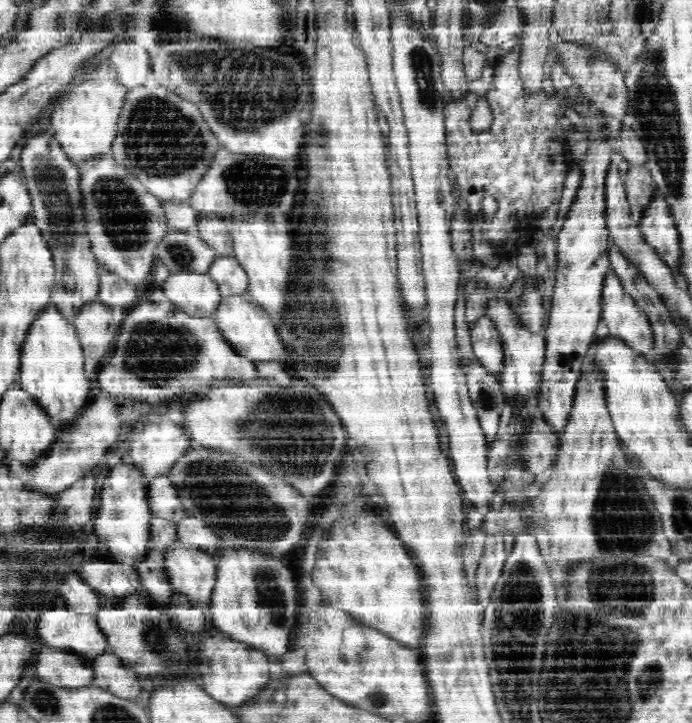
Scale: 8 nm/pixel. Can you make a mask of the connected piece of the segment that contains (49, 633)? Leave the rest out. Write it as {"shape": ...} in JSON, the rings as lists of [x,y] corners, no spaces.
{"shape":[[[57,606],[40,616],[37,632],[50,648],[92,658],[109,652],[109,637],[98,622],[97,615],[72,614],[68,608]]]}

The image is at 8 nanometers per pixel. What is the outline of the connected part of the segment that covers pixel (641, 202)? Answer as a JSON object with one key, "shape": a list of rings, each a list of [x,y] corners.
{"shape":[[[645,165],[631,166],[629,176],[626,176],[624,181],[624,186],[631,206],[632,218],[640,224],[648,206],[655,201],[655,196],[660,193],[658,186]]]}

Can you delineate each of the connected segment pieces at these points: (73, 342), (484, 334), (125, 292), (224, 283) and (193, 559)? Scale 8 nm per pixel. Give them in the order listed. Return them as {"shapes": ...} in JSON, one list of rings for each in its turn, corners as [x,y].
{"shapes":[[[[54,306],[48,307],[30,328],[21,358],[19,386],[44,410],[48,419],[74,424],[88,406],[90,382],[84,373],[84,357],[75,326]]],[[[480,317],[471,330],[471,341],[477,359],[488,372],[500,375],[505,367],[505,352],[498,331],[488,317]]],[[[102,272],[101,291],[98,301],[106,306],[130,308],[138,300],[138,290],[125,280],[114,278],[110,273]]],[[[220,256],[209,270],[209,275],[217,281],[222,296],[246,296],[249,291],[249,273],[240,261],[230,256]]],[[[198,548],[168,549],[166,570],[176,592],[190,597],[194,604],[207,607],[217,586],[218,562]]]]}

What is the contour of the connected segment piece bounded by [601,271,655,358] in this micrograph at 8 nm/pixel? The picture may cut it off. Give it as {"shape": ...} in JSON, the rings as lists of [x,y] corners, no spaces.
{"shape":[[[610,271],[606,277],[603,295],[605,305],[601,318],[608,326],[610,338],[618,339],[630,350],[650,358],[655,347],[655,336],[650,319],[636,301],[626,294],[620,279]]]}

